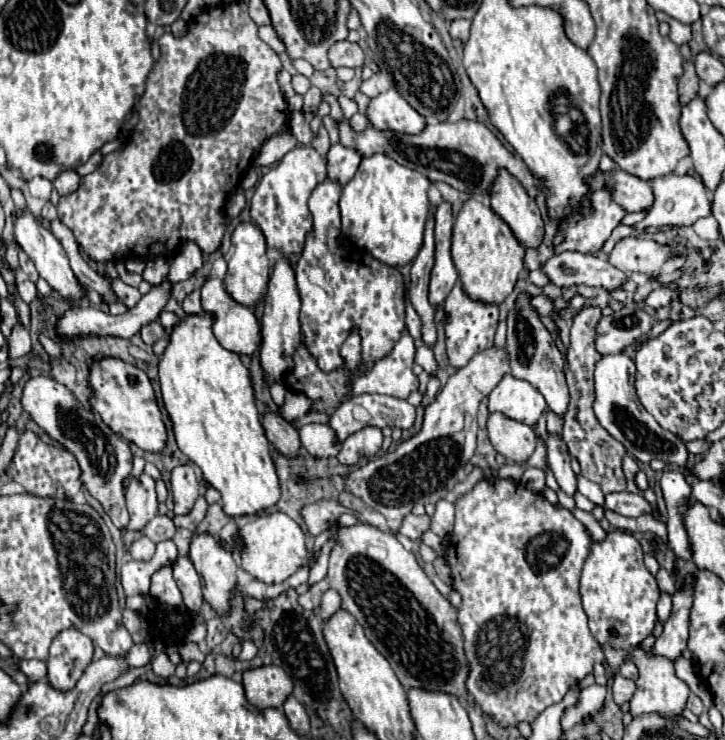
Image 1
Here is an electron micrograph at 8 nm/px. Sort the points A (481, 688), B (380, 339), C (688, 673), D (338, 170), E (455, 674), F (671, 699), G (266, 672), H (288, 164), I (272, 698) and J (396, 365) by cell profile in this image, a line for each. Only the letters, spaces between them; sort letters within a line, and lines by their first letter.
A
B
C
D
E
F
G I
H
J

